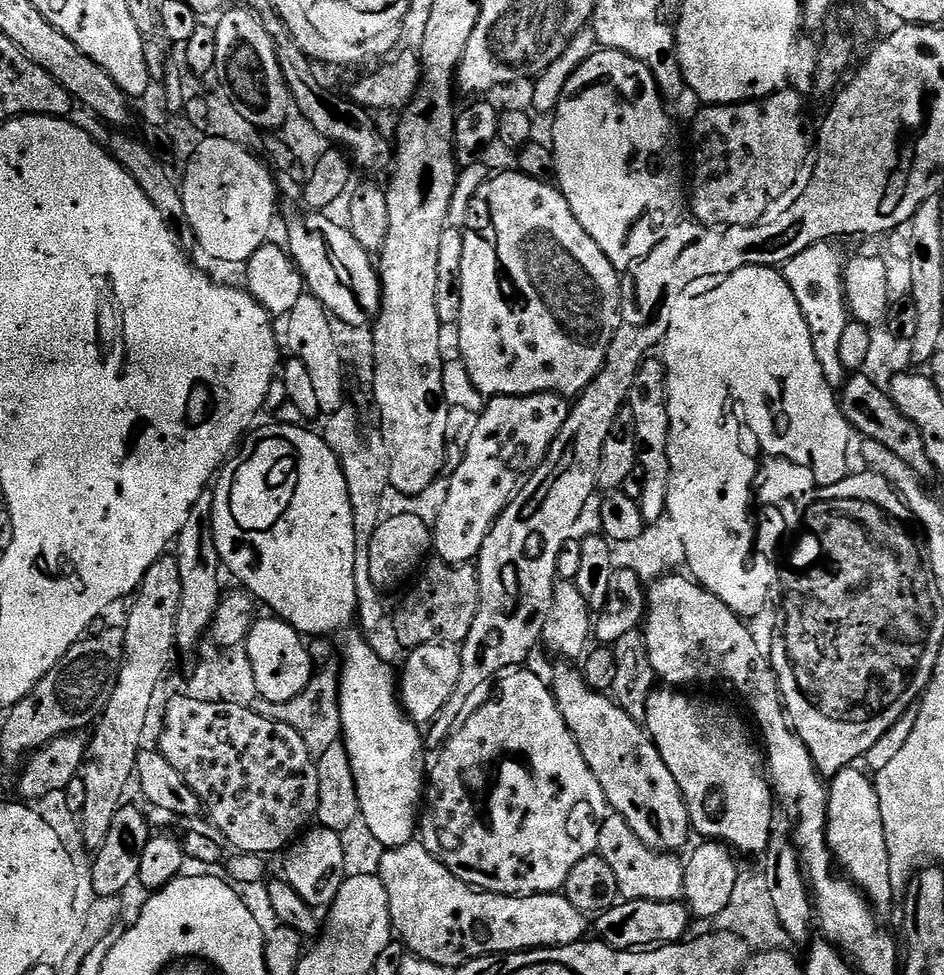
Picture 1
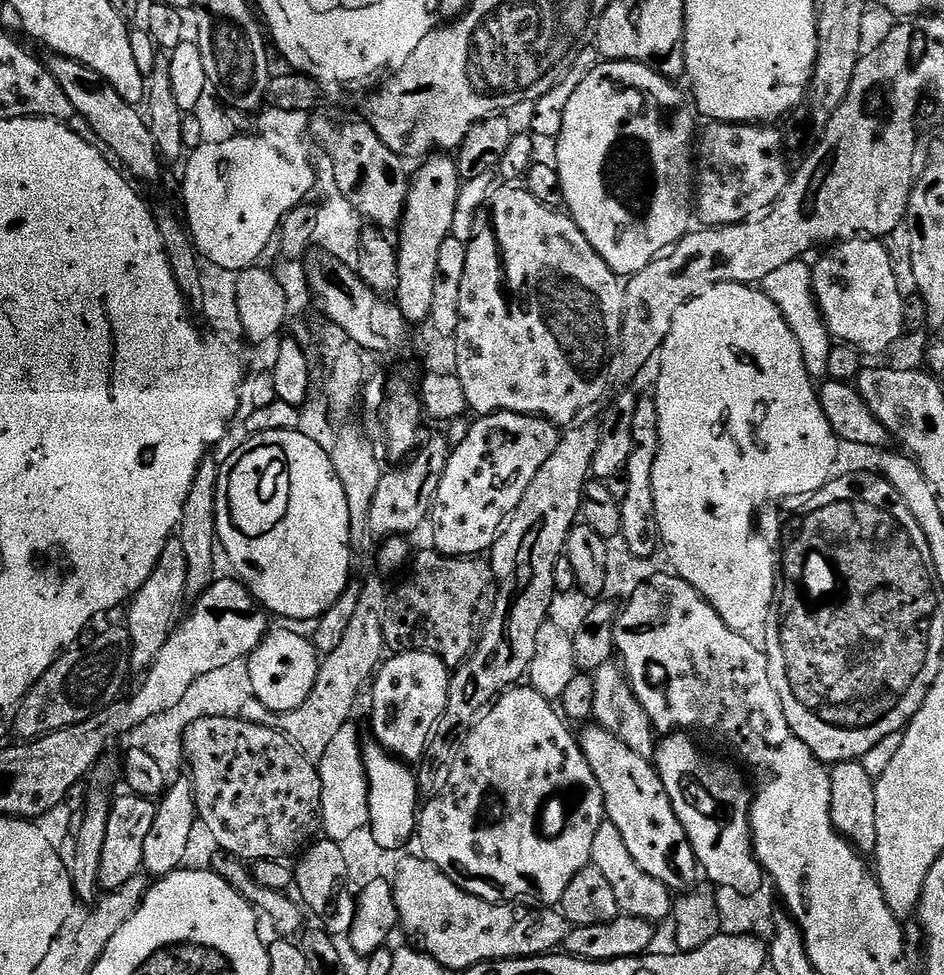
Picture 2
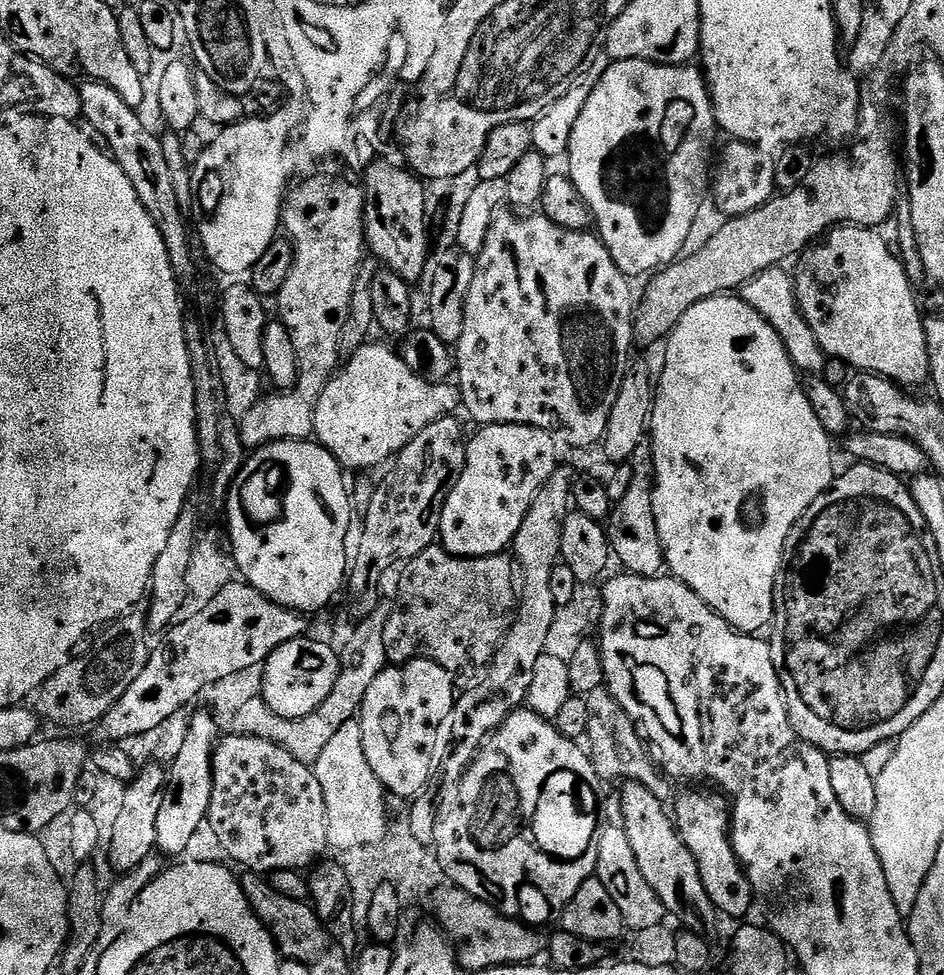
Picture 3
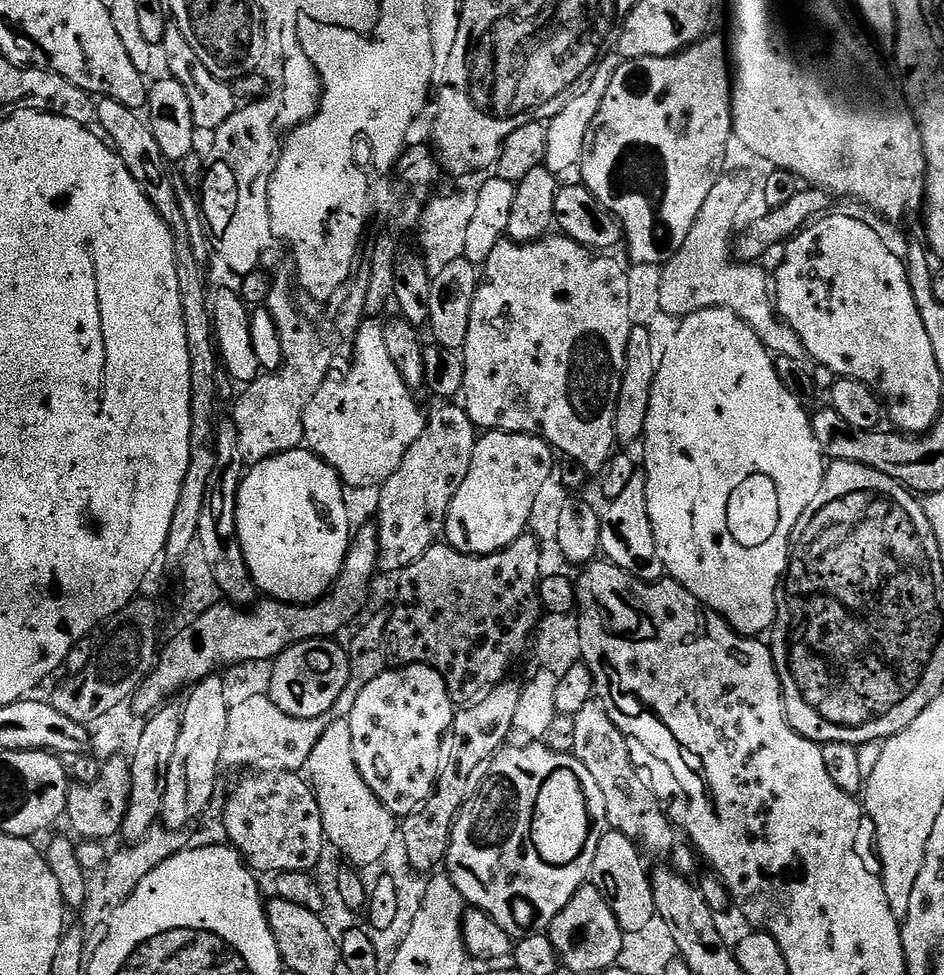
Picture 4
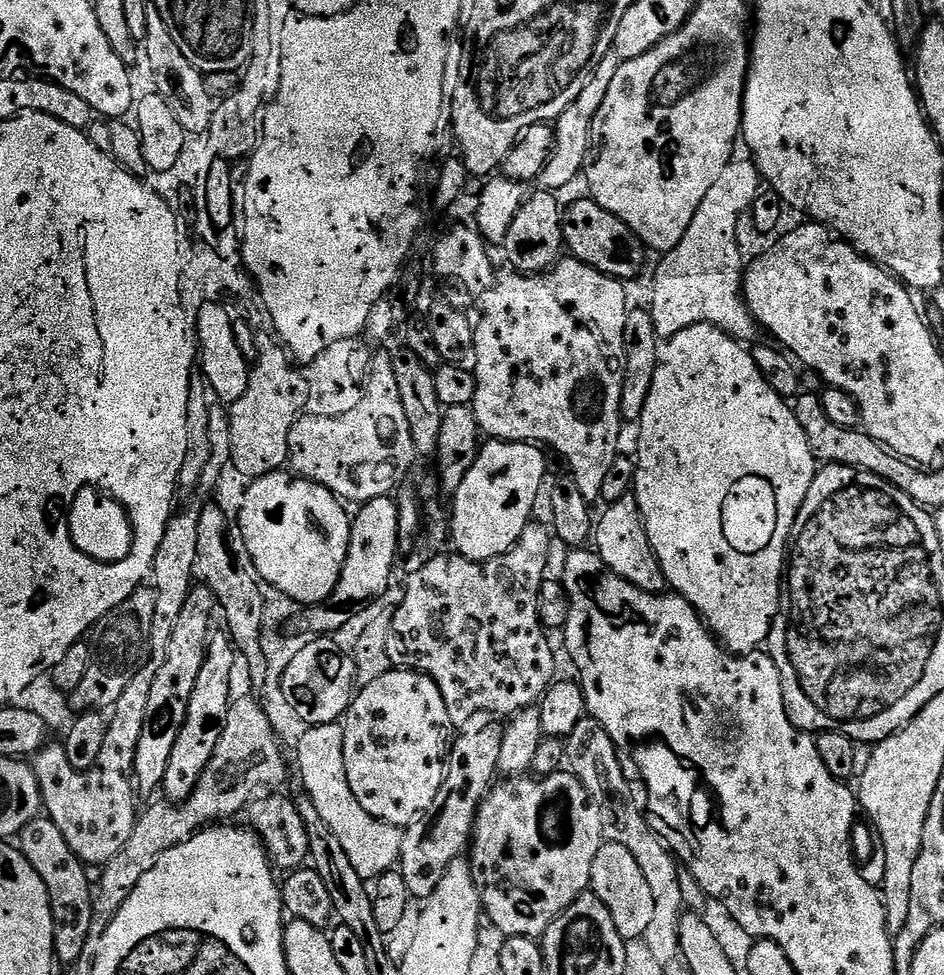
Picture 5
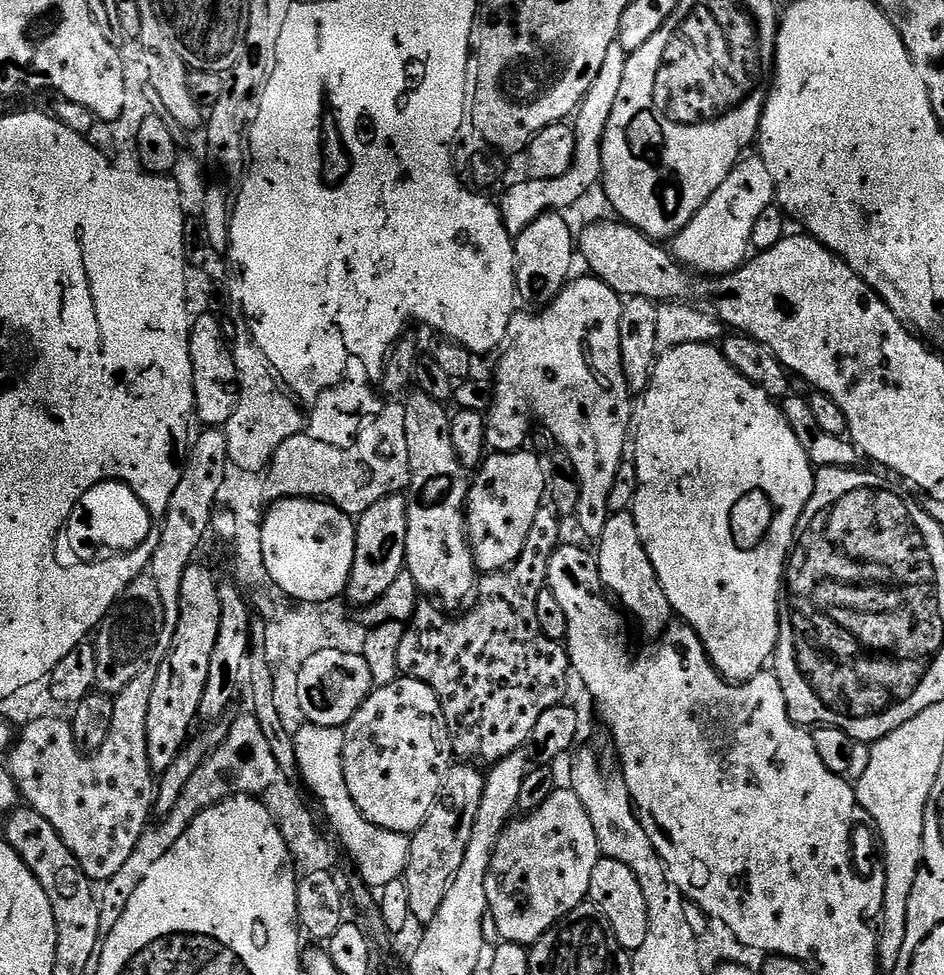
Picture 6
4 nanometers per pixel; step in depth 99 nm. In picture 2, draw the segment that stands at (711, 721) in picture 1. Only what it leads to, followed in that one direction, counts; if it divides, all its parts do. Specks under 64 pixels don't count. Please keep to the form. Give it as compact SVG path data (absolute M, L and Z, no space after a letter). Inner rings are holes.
M668 734L663 737L659 741L656 760L659 764L658 771L660 776L665 780L669 785L674 786L676 784L675 791L679 793L681 792L684 795L684 804L685 808L681 807L679 809L680 813L680 820L684 824L684 829L688 831L688 838L692 841L692 850L695 856L695 859L700 859L701 864L704 866L704 872L706 875L709 876L711 881L717 885L720 882L723 884L736 884L736 888L752 888L752 884L756 884L758 880L766 880L766 873L760 863L759 860L756 859L754 855L754 820L750 813L753 811L754 808L754 796L748 793L748 784L744 781L744 776L742 773L739 772L738 769L735 768L732 764L715 764L714 761L711 760L708 756L703 756L702 753L696 749L696 744L694 741L691 740L691 735L688 734Z

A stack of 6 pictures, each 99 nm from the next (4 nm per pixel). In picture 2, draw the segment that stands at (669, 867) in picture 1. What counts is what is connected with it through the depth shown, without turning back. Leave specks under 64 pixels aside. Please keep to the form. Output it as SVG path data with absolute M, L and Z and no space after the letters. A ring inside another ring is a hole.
M605 822L600 825L598 834L594 838L591 863L600 868L602 874L606 874L606 880L610 882L610 886L614 886L614 894L620 903L621 913L653 922L666 918L668 920L673 915L674 896L668 885L646 874L646 870L638 866L638 862L624 841L624 835L617 830L615 824Z

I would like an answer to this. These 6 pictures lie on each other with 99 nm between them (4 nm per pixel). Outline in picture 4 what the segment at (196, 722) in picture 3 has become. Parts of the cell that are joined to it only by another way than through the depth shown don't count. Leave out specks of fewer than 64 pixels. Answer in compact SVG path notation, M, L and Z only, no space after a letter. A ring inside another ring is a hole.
M213 674L205 680L199 680L192 685L187 696L188 701L183 701L182 704L182 730L178 734L178 742L174 742L174 758L170 758L170 770L166 774L166 798L162 798L160 820L163 827L169 830L187 829L187 824L194 823L211 806L212 795L216 792L216 771L221 771L222 768L222 742L226 742L230 693L224 687L224 676Z

